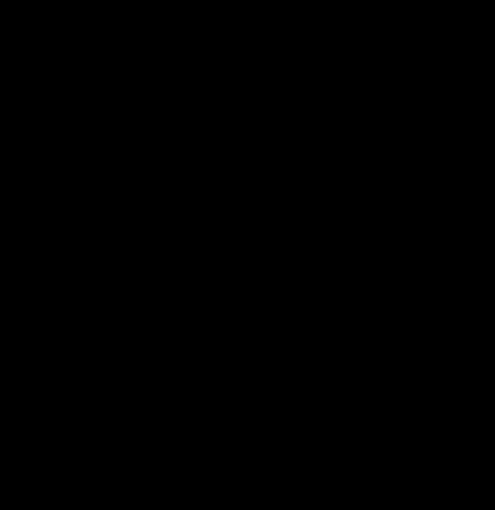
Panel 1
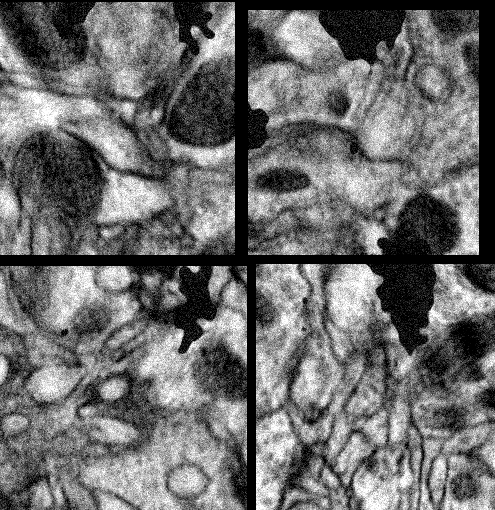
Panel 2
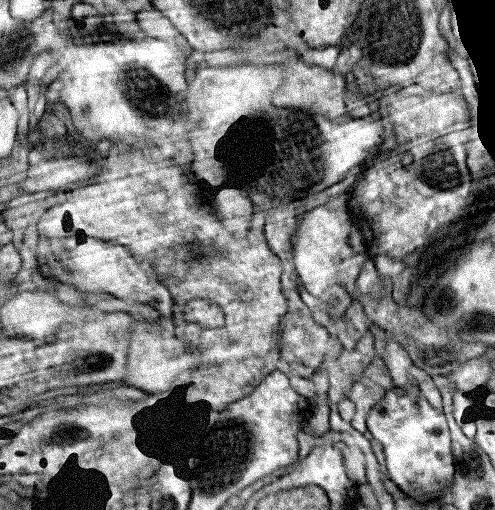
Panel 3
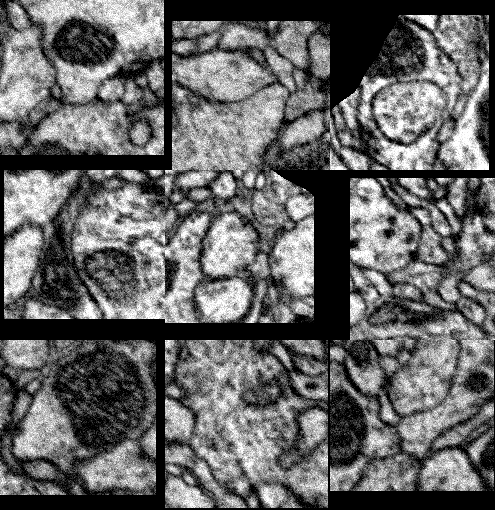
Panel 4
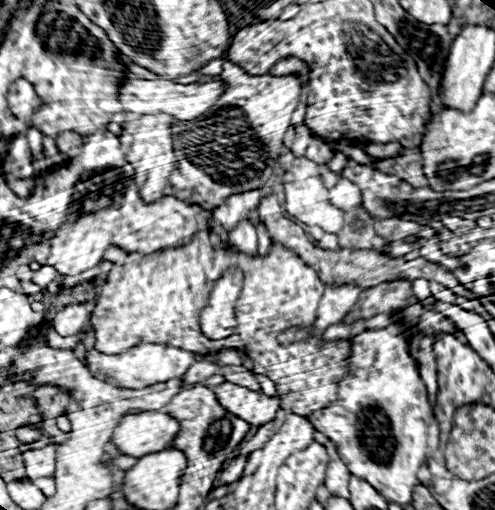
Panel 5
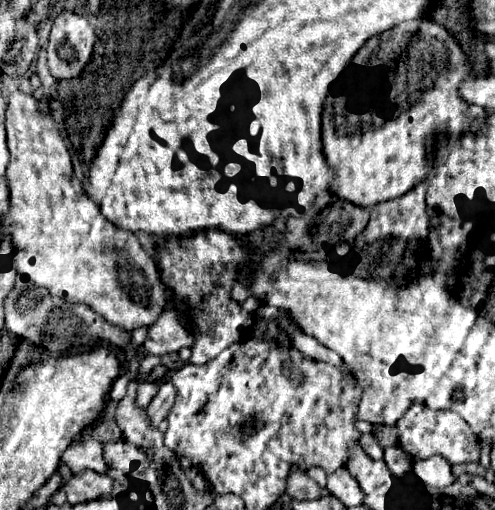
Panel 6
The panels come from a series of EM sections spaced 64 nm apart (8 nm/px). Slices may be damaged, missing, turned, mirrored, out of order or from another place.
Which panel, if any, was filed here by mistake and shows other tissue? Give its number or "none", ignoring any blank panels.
6

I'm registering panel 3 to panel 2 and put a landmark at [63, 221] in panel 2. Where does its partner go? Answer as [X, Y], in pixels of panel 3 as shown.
[296, 200]

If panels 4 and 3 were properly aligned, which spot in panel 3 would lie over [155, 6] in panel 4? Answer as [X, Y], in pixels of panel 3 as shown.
[61, 78]

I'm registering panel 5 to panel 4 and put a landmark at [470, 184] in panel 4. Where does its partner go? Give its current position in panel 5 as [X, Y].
[419, 345]

